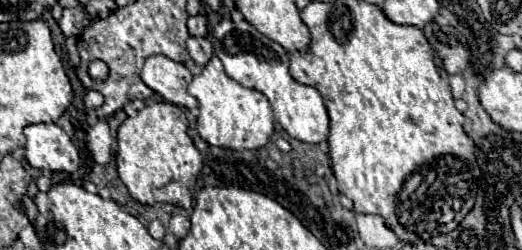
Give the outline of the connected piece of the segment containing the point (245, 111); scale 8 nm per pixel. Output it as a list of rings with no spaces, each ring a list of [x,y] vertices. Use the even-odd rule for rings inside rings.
[[[212,56],[204,70],[194,76],[188,86],[188,92],[200,102],[200,114],[196,128],[202,140],[212,146],[224,146],[232,150],[256,150],[264,146],[274,132],[274,116],[268,98],[252,88],[242,86],[232,80],[220,62],[218,56]]]

